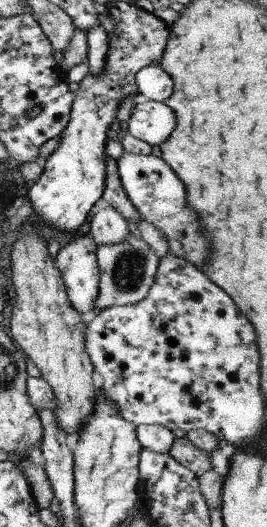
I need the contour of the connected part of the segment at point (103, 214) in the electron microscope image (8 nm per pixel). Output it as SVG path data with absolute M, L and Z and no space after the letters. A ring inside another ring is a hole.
M107 206L99 209L90 222L89 234L97 246L123 243L130 235L127 220Z

